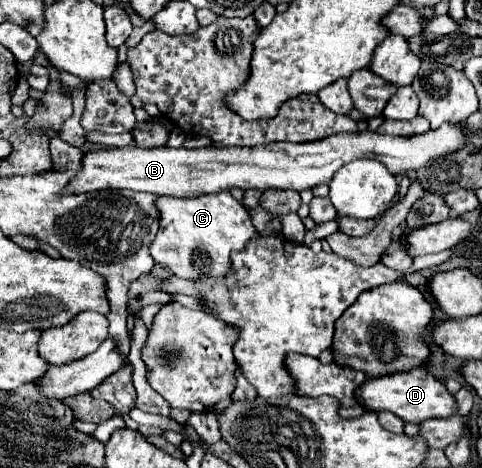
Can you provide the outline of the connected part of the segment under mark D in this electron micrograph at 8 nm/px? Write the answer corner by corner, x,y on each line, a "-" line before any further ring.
425,367
367,379
357,389
357,401
363,409
369,409
373,413
389,411
407,423
419,423
419,421
427,421
435,417
449,417
457,409
455,399
447,391
447,387
441,381
437,381

